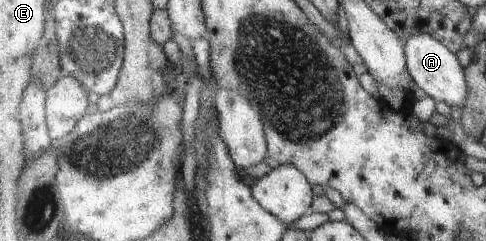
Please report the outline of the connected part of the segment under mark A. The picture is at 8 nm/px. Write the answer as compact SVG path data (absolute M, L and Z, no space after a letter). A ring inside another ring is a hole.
M418 32L417 36L413 36L413 38L409 38L405 49L408 67L416 84L435 101L439 100L451 107L458 106L464 110L470 89L468 88L466 69L461 65L458 55L451 52L442 41L421 32Z

